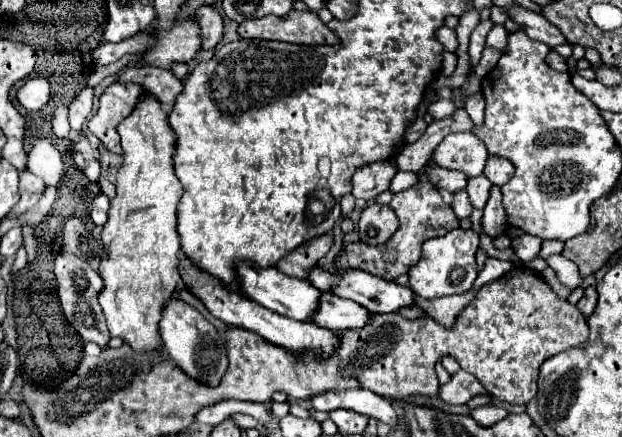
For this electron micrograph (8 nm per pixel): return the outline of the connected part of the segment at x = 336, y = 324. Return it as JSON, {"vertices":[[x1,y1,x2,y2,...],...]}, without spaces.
{"vertices":[[322,292,320,304,316,306,316,312,312,314,312,322,332,332,340,332,348,328,362,328,368,322,368,310,360,308,360,304,352,300,344,300,328,292]]}

